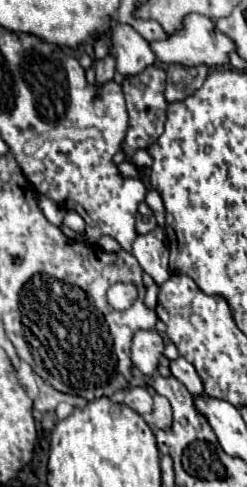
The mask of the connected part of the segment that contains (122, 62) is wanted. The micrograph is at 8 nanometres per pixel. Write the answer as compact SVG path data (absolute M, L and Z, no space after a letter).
M115 25L109 35L113 39L117 71L121 75L137 75L157 61L149 41L145 41L131 25Z

